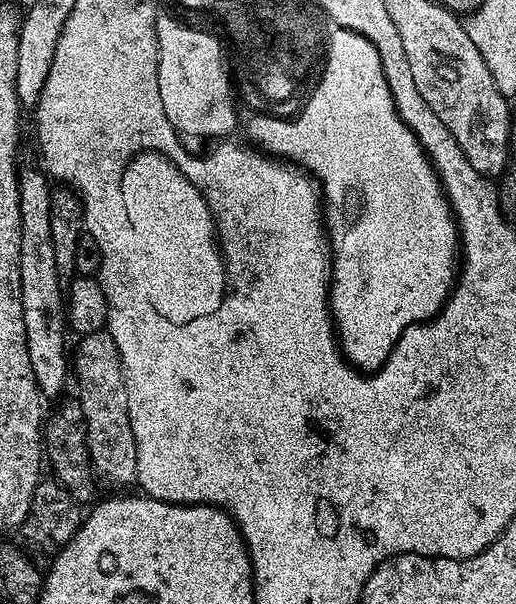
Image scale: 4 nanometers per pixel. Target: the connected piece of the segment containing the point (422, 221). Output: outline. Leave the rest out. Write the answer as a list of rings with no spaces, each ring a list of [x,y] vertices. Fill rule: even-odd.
[[[336,35],[336,39],[332,39],[332,59],[328,59],[328,75],[324,75],[324,83],[320,83],[320,91],[316,91],[316,99],[312,99],[312,107],[308,107],[308,115],[304,115],[304,119],[300,119],[300,123],[295,125],[285,123],[282,119],[265,118],[261,134],[269,156],[283,156],[285,160],[299,165],[305,172],[315,176],[319,190],[322,192],[322,207],[326,212],[327,222],[340,223],[336,227],[336,239],[342,246],[352,247],[352,255],[338,255],[338,253],[332,255],[330,310],[334,316],[334,323],[342,329],[342,345],[347,362],[364,373],[375,373],[383,367],[384,362],[390,357],[392,346],[406,328],[435,316],[436,312],[447,303],[454,280],[458,275],[458,228],[452,206],[448,204],[440,179],[436,176],[431,161],[420,148],[415,133],[400,120],[392,98],[388,96],[388,91],[384,91],[384,79],[380,79],[380,63],[376,63],[376,51],[372,51],[372,48],[374,45],[371,41],[364,43],[364,39],[356,39],[356,35]],[[347,219],[352,219],[352,227],[344,224]]]

